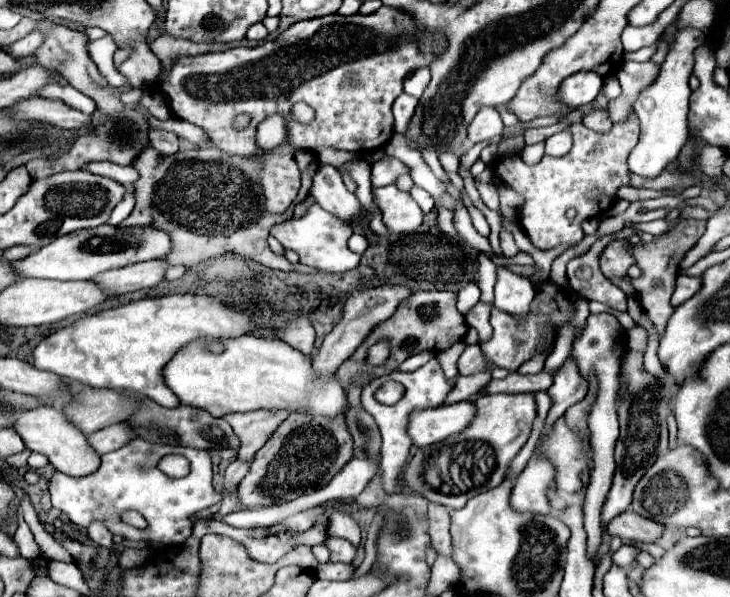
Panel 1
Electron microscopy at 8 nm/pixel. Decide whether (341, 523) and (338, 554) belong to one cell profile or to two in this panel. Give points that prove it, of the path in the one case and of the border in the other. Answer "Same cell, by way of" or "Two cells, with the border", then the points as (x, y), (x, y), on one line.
Two cells, with the border (328, 537), (348, 540), (349, 542), (351, 542), (351, 544), (354, 544), (357, 547)

